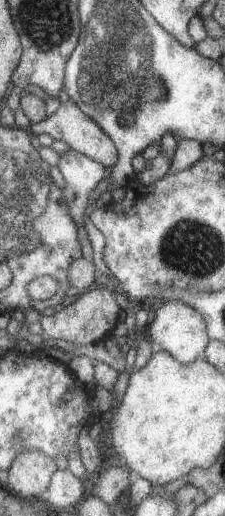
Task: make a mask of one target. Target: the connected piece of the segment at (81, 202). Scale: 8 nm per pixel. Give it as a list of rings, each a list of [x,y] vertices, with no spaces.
[[[70,149],[70,152],[60,155],[58,168],[66,182],[62,189],[64,202],[77,226],[82,226],[90,194],[106,176],[105,166]]]

